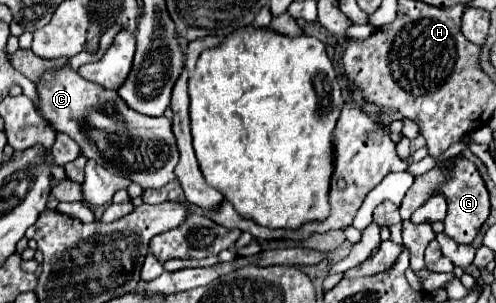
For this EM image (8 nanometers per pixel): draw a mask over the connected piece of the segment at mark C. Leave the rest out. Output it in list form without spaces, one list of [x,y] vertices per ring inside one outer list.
[[[71,66],[47,70],[35,82],[37,108],[43,118],[57,130],[69,134],[81,148],[81,154],[95,160],[109,172],[125,176],[143,188],[161,188],[175,180],[177,142],[171,130],[171,120],[165,116],[151,118],[133,112],[115,90],[101,88],[81,78]]]

